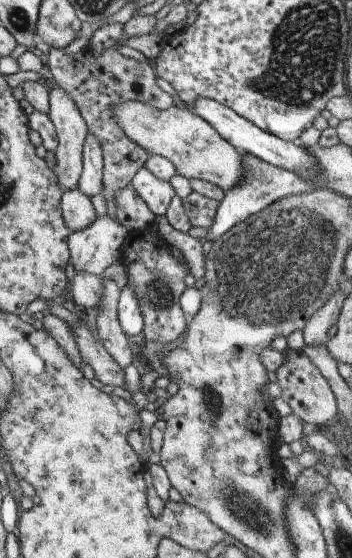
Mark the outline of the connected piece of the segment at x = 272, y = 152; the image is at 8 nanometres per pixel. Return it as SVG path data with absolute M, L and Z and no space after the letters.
M197 98L187 109L204 119L219 134L219 137L222 137L240 153L257 156L275 167L297 172L304 178L312 178L316 174L316 164L312 156L308 154L303 145L298 144L298 141L284 142L270 133L261 131L225 104L221 105L209 98Z

